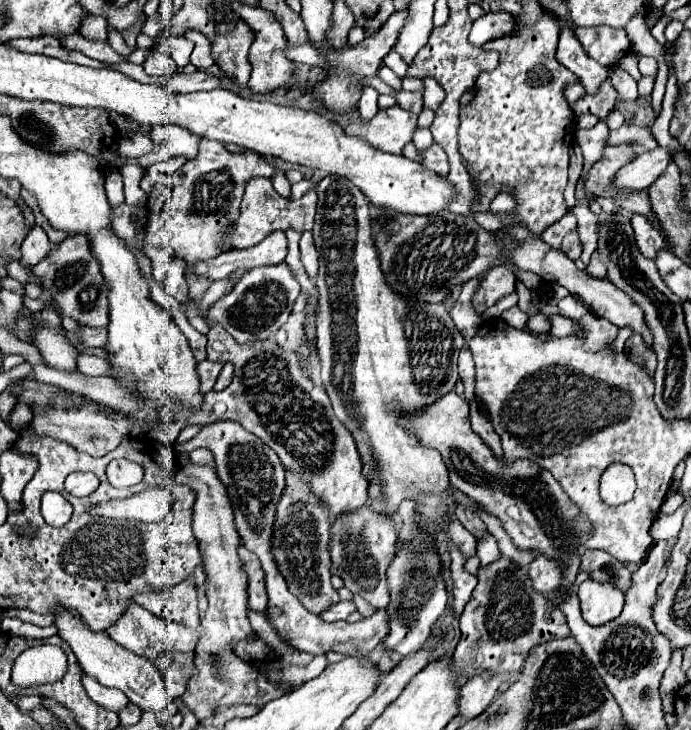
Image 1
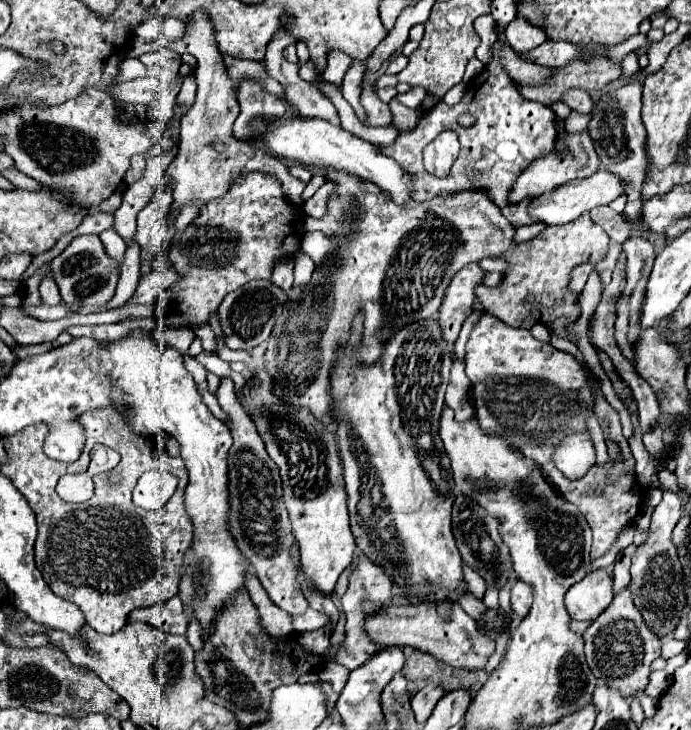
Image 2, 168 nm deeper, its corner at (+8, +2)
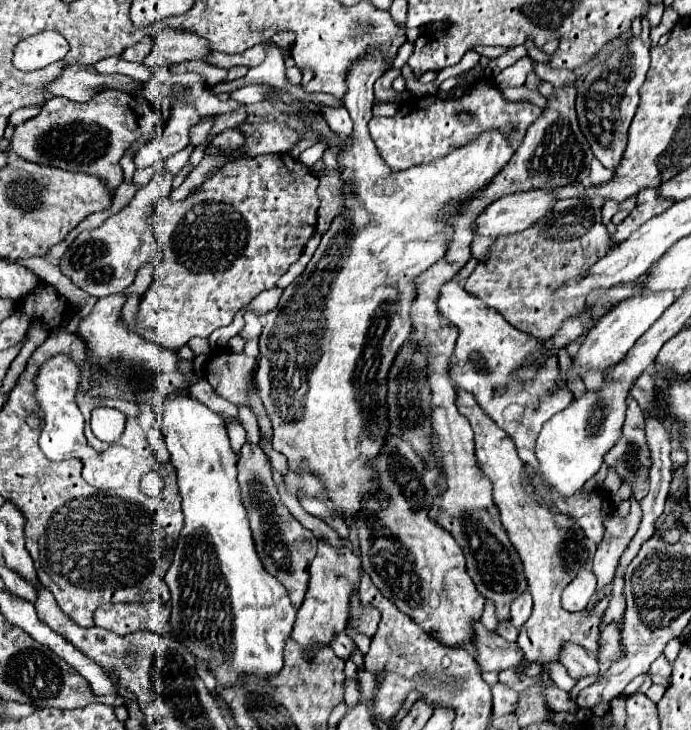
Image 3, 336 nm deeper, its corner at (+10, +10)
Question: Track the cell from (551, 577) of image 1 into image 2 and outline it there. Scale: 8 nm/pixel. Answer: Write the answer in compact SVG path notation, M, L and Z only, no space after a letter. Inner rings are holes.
M516 580L516 584L512 586L512 600L510 600L514 614L524 618L530 612L532 600L534 600L534 588L522 580Z

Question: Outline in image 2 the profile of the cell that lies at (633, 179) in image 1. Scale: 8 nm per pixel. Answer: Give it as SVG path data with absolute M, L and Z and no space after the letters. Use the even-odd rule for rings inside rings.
M598 170L590 178L568 182L566 186L560 186L554 192L546 192L546 194L534 198L530 204L530 216L534 216L534 220L546 222L546 224L564 224L564 222L578 218L584 212L590 212L596 206L610 204L620 194L624 194L624 188L626 188L626 180L622 180L618 174L612 174L608 170Z

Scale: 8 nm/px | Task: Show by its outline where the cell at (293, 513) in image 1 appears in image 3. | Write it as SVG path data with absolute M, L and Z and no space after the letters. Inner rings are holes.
M338 634L334 640L332 640L332 646L330 646L332 650L334 650L334 654L340 658L340 660L350 660L350 656L354 654L354 650L356 650L356 644L346 636L346 634Z

